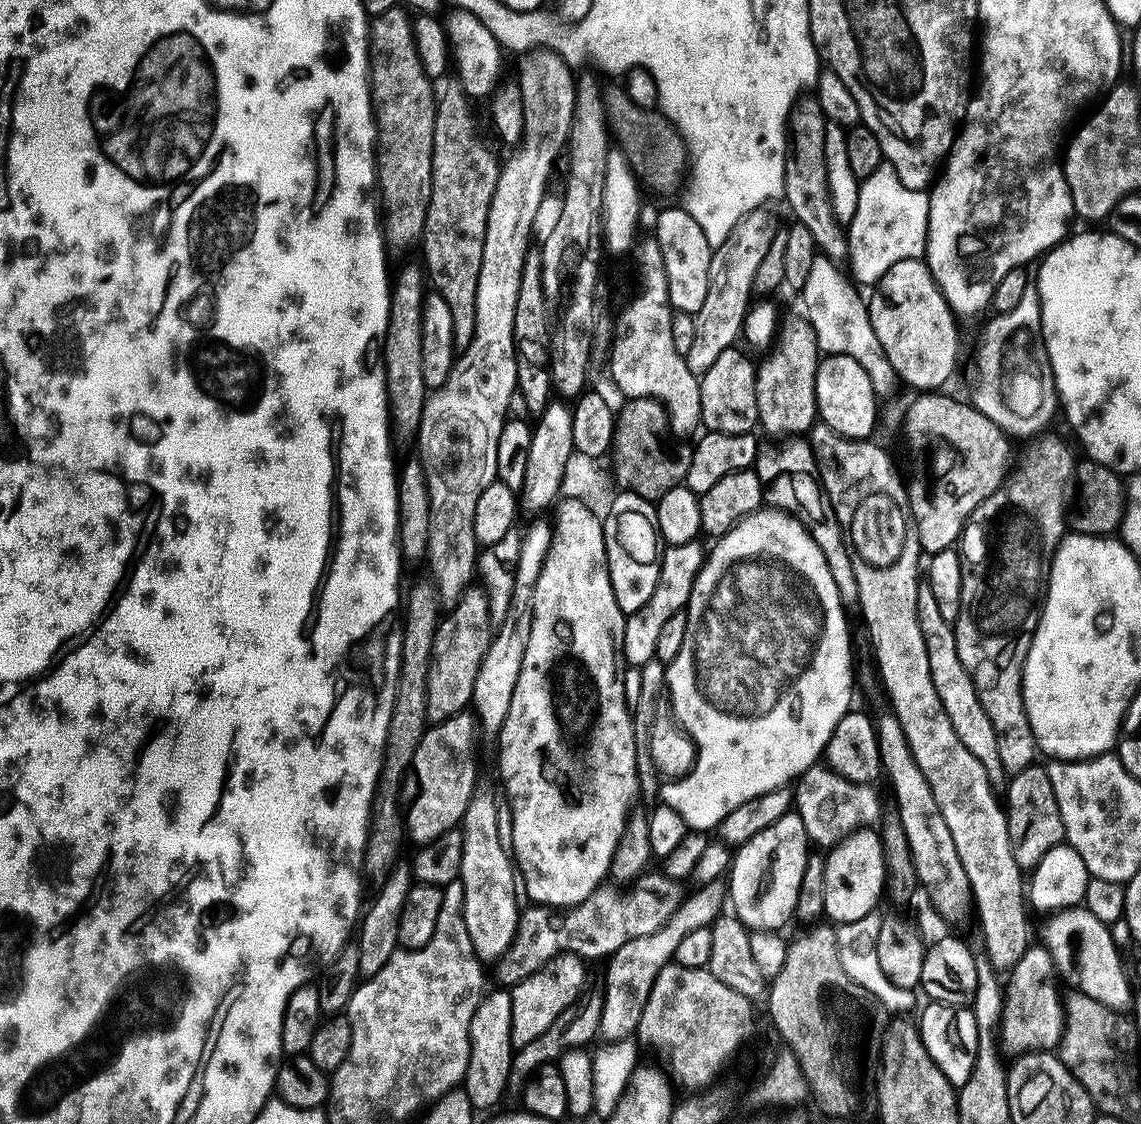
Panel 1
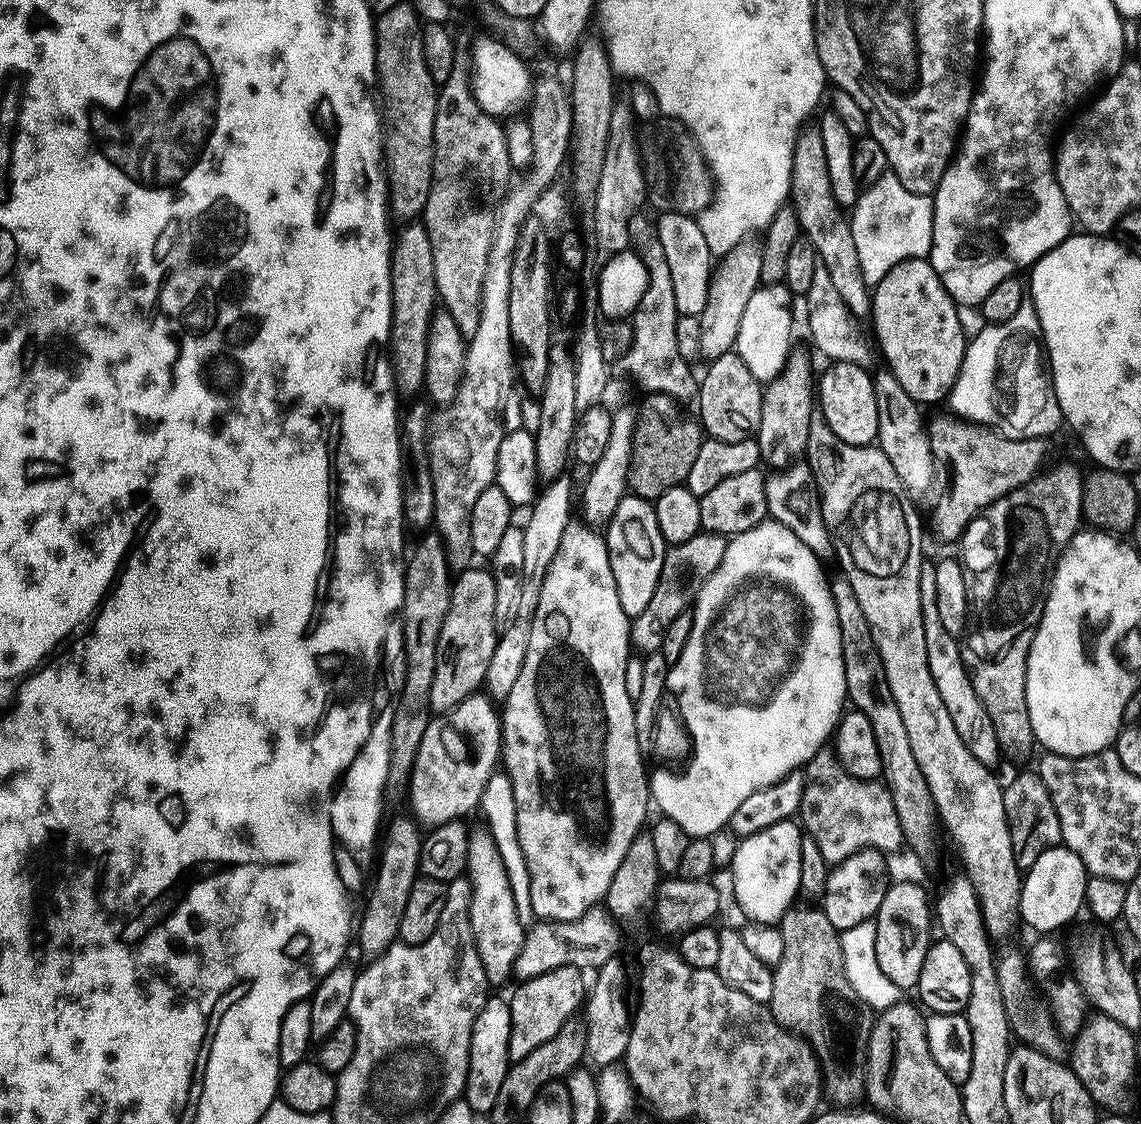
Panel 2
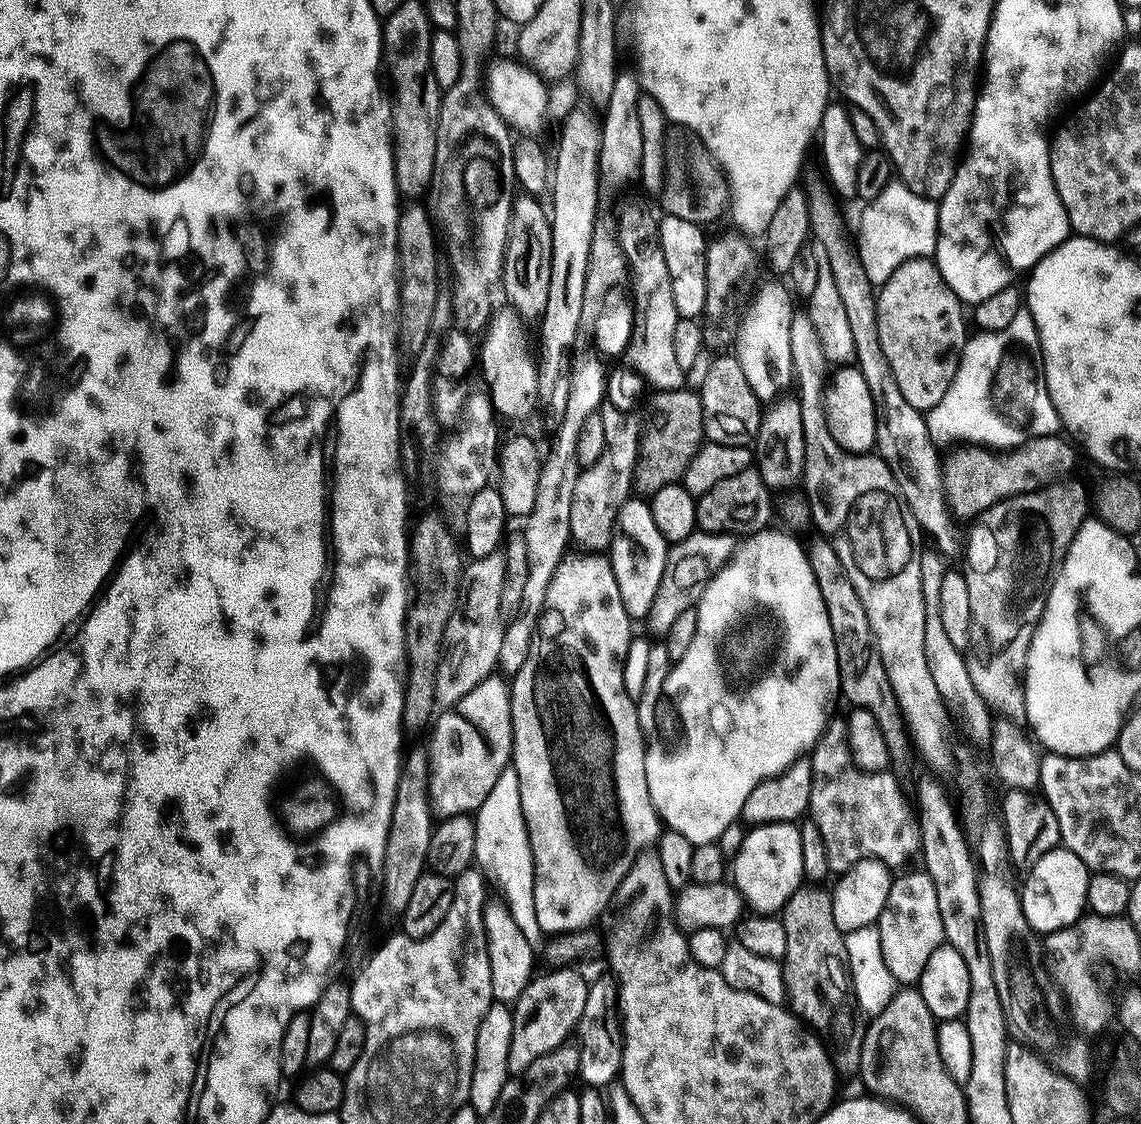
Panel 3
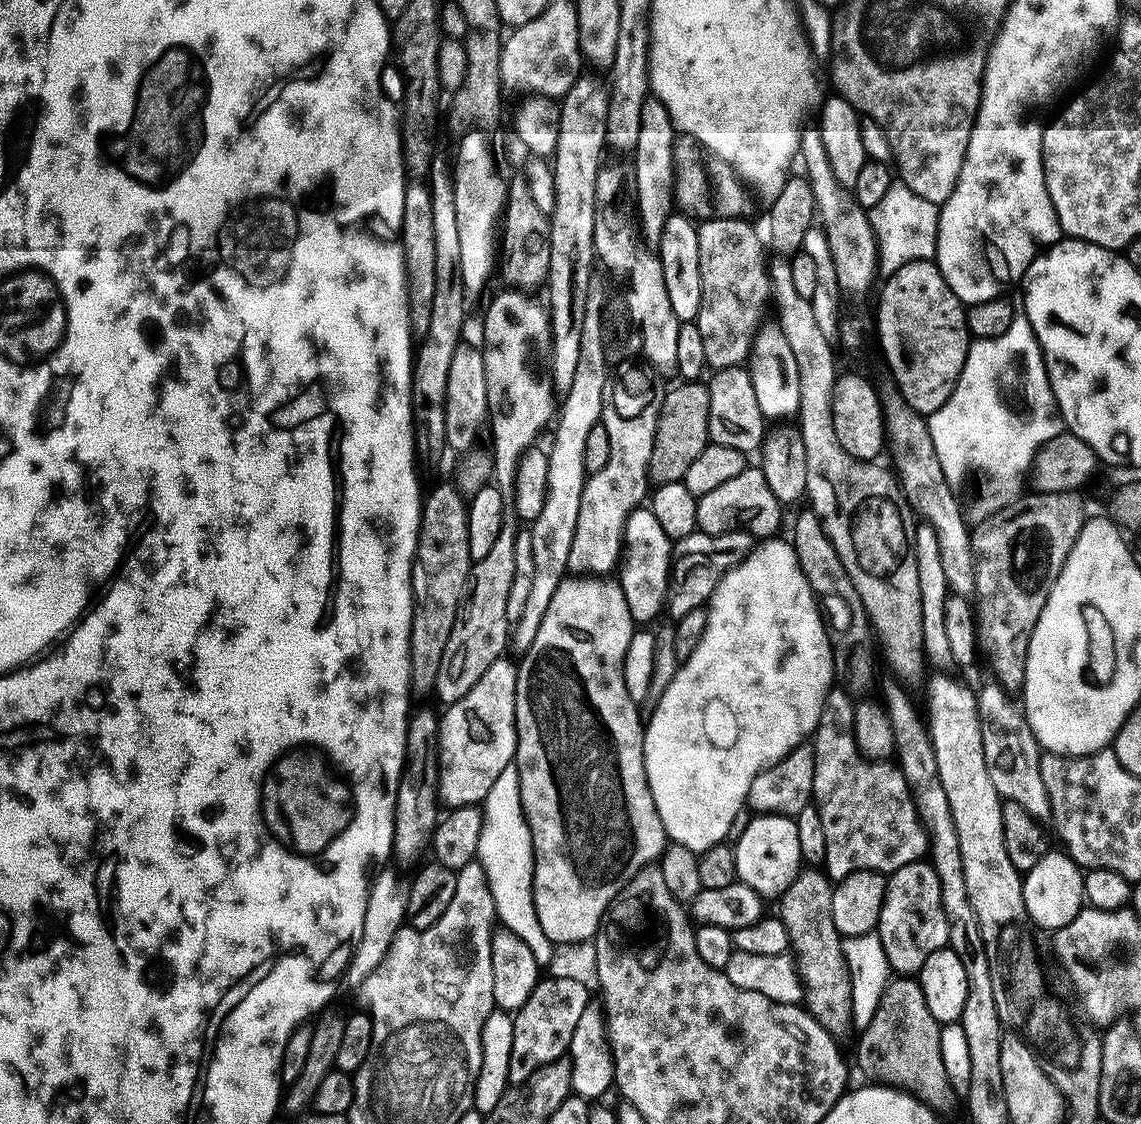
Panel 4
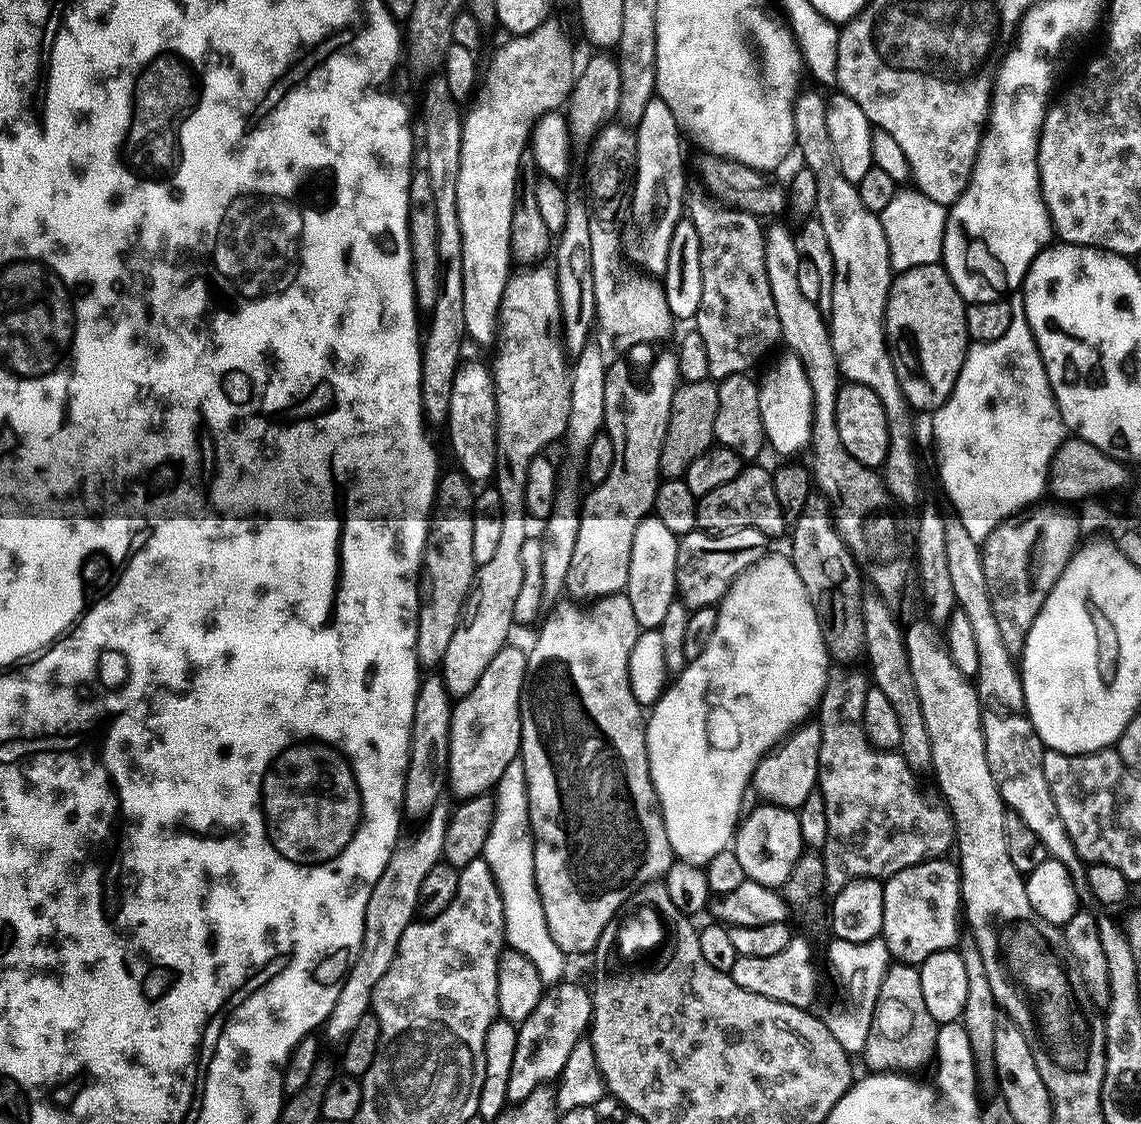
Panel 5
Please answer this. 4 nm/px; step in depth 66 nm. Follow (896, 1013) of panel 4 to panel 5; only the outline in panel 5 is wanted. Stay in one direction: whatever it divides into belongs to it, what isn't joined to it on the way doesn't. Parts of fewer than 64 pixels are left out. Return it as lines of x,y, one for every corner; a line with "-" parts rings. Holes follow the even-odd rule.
889,963
888,972
878,990
876,1009
872,1011
862,1059
872,1067
869,1069
880,1074
914,1074
910,1072
933,1063
937,1043
938,1025
930,1010
926,1010
926,998
922,998
919,967

